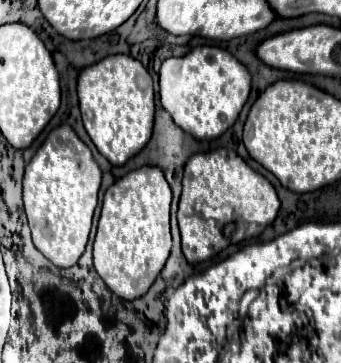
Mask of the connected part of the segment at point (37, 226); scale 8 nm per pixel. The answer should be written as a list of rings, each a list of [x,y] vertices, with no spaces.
[[[68,124],[52,130],[32,162],[26,166],[24,208],[30,222],[32,240],[54,266],[70,268],[82,256],[88,242],[94,208],[98,204],[100,184],[100,166],[94,162],[90,148]]]

